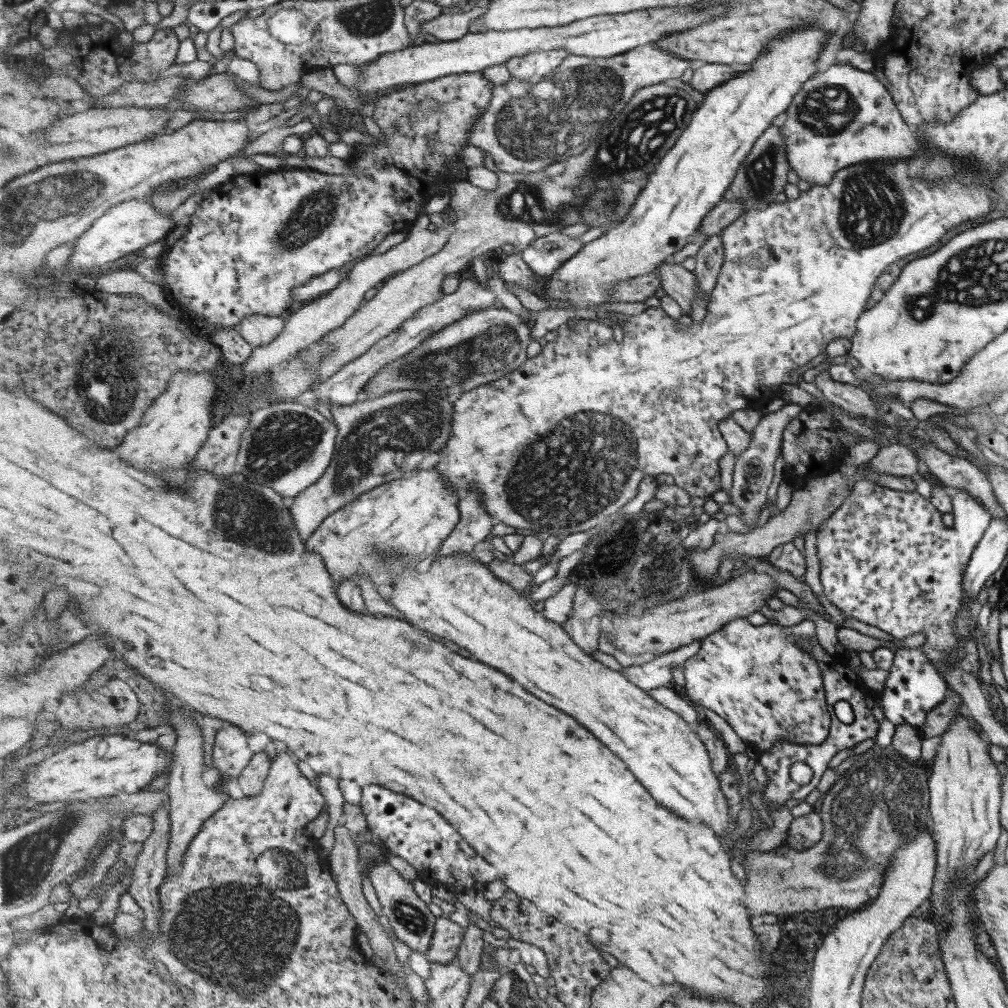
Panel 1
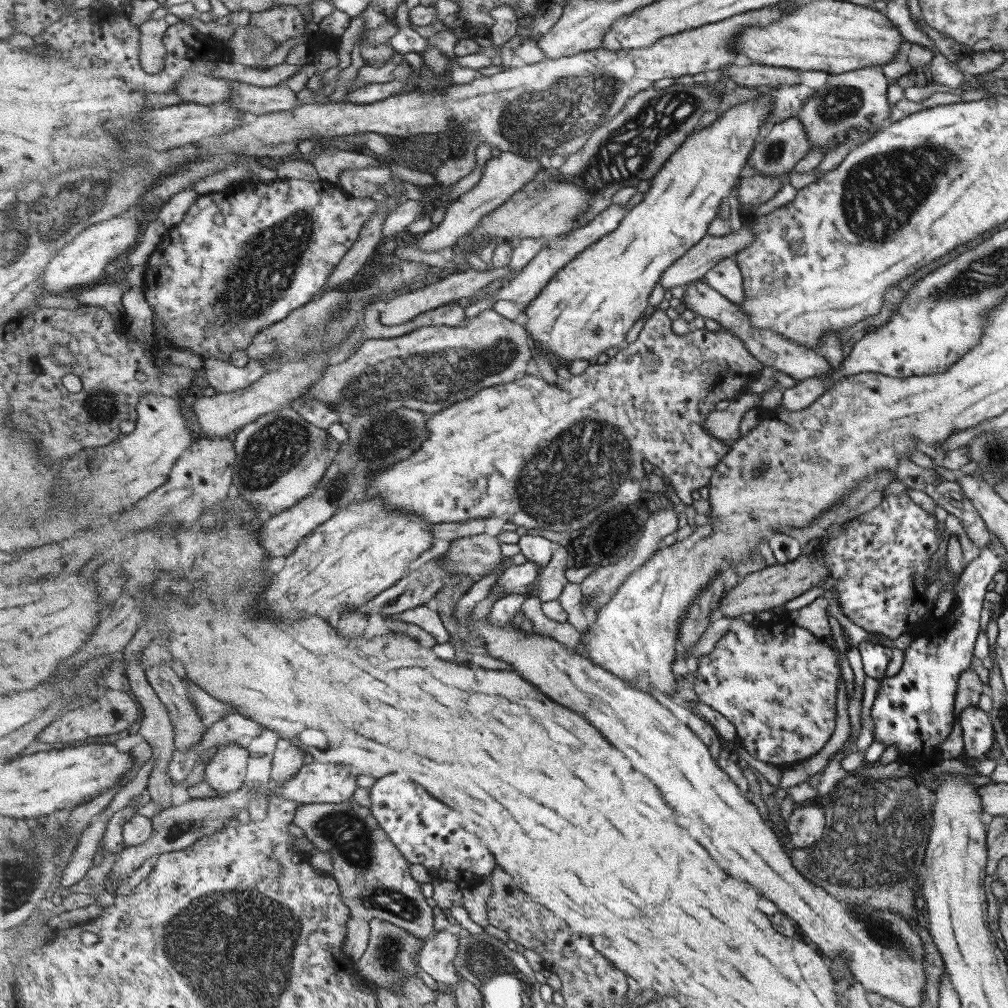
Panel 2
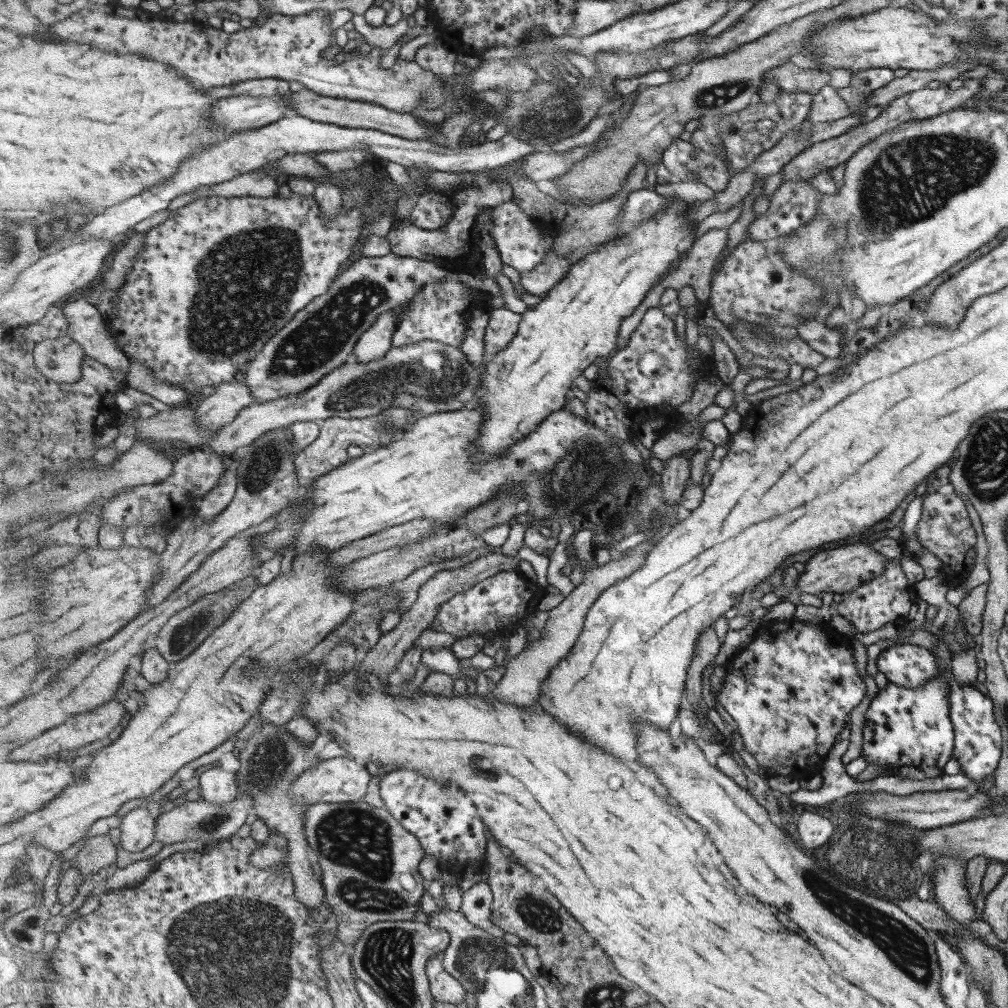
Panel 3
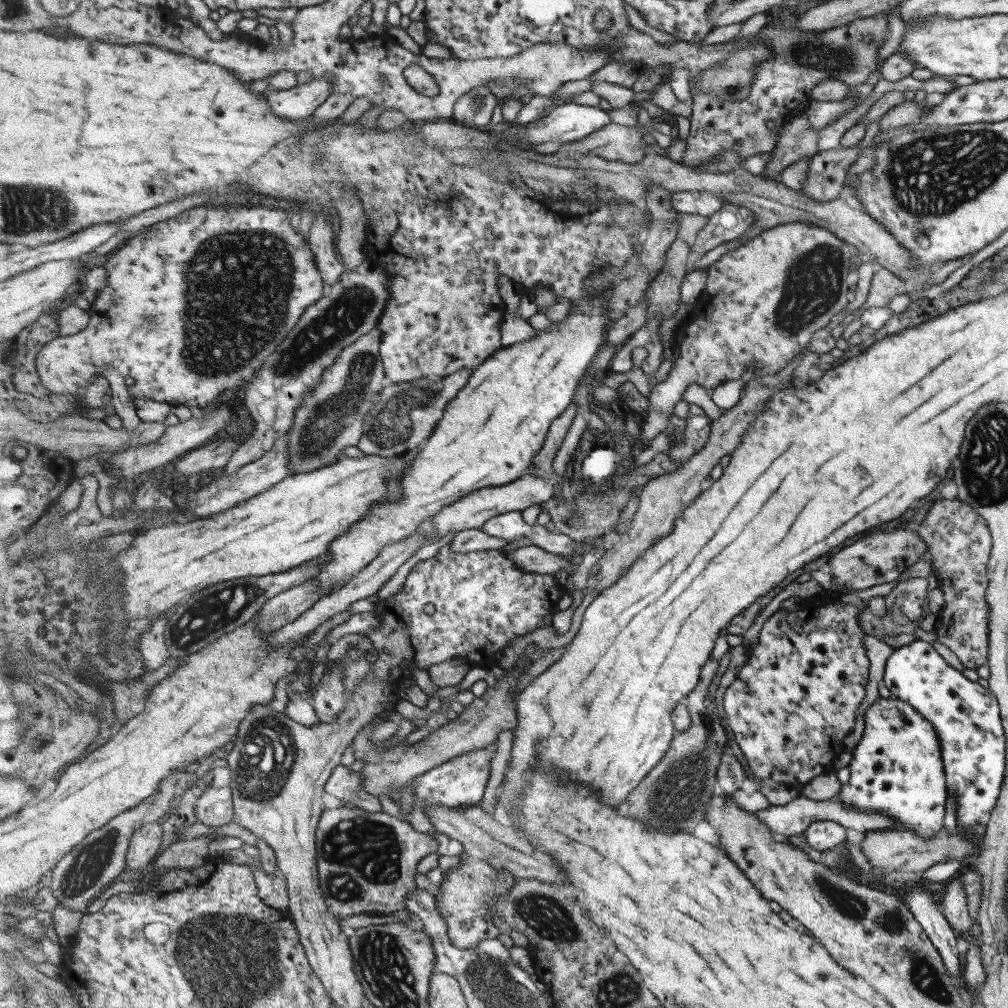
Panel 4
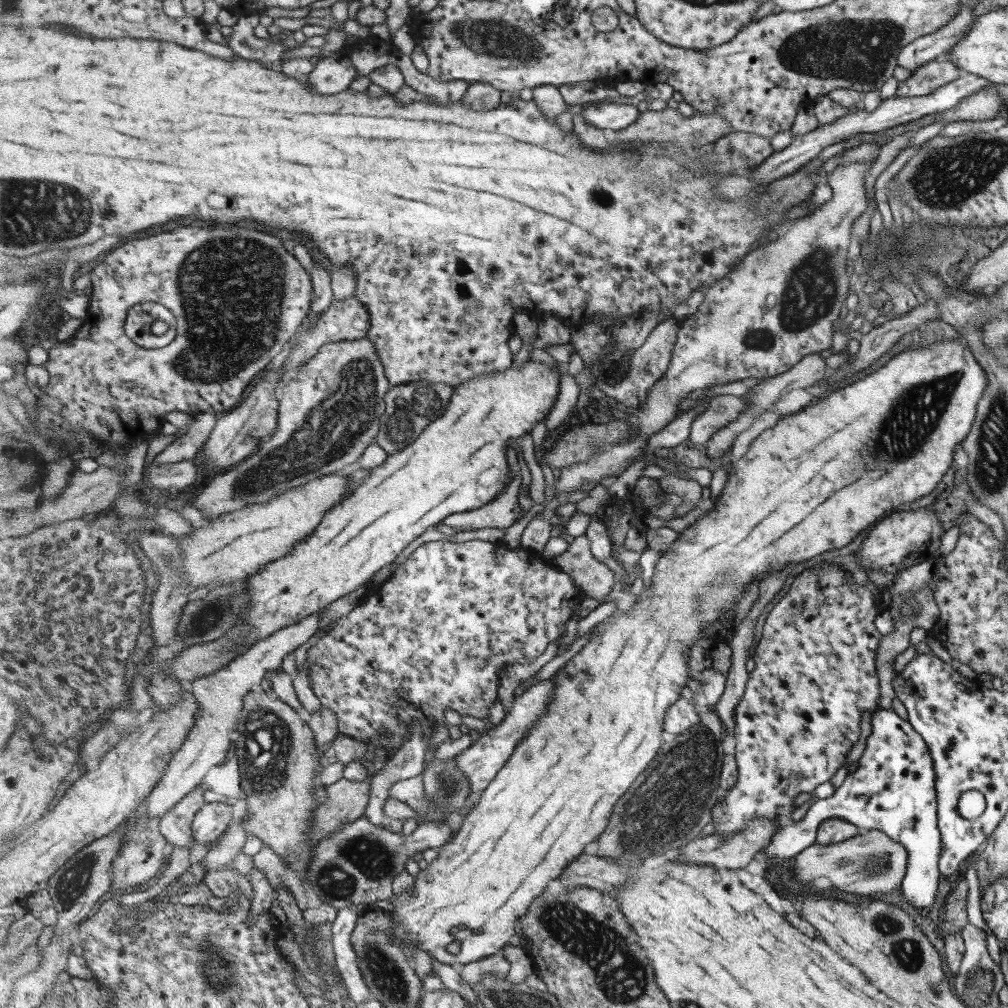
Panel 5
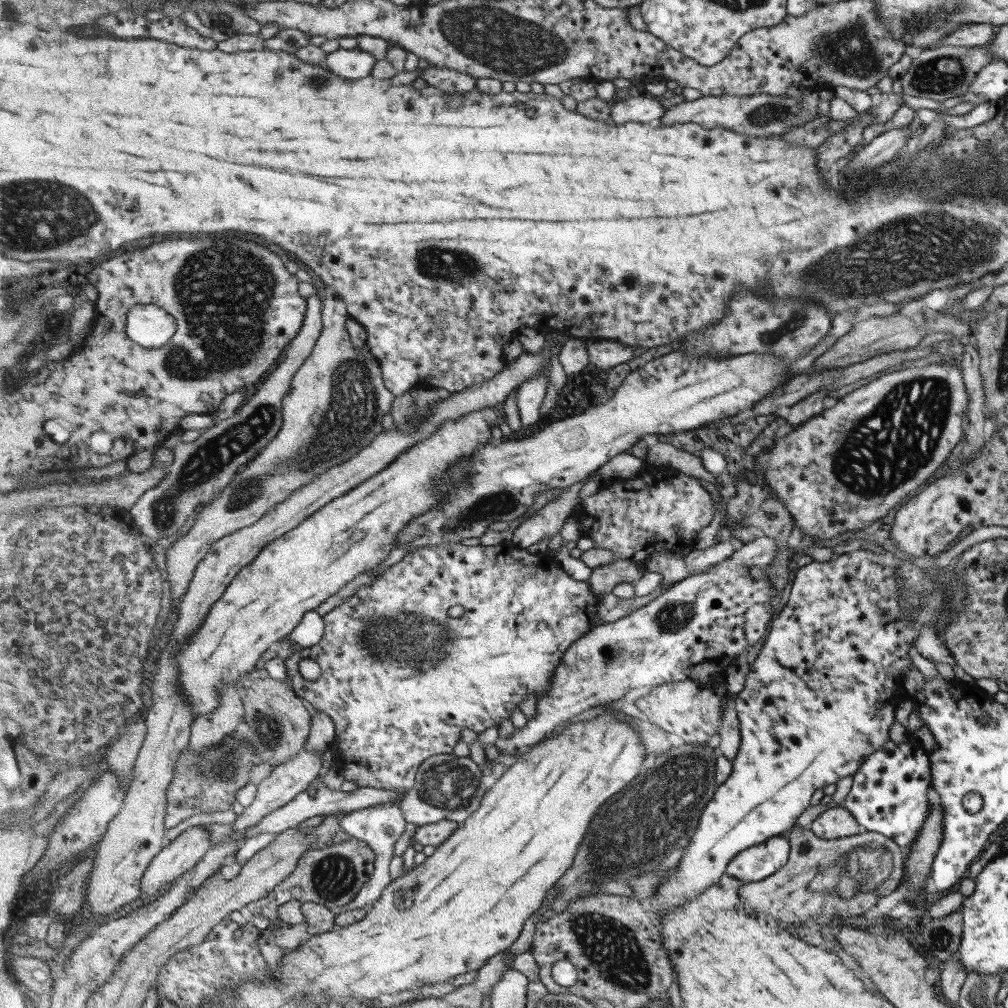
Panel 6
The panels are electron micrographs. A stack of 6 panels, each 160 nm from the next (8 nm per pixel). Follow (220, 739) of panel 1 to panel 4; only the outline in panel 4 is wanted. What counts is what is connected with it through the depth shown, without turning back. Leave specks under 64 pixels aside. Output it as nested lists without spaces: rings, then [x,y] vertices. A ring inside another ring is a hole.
[[[229,787],[207,789],[195,805],[195,815],[199,822],[205,825],[223,826],[233,818],[233,796]]]

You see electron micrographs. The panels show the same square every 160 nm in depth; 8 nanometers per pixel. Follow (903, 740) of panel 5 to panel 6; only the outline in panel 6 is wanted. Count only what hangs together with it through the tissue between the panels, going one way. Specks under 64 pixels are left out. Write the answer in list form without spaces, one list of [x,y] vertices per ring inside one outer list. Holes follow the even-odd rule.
[[[907,733],[904,742],[895,744],[887,739],[882,747],[875,749],[873,754],[859,766],[859,770],[852,775],[852,784],[844,798],[844,809],[852,816],[859,826],[865,831],[882,834],[890,838],[903,853],[914,843],[916,836],[924,826],[925,819],[930,811],[931,786],[929,760],[920,740],[914,738],[912,733]],[[781,834],[766,838],[737,854],[726,872],[745,884],[763,880],[786,863],[790,847],[787,838]]]

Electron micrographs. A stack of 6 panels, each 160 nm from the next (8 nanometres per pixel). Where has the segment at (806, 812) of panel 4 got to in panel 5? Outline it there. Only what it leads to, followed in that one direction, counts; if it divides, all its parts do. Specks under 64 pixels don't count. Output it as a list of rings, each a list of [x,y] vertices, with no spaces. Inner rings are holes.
[[[753,817],[753,820],[750,820],[750,823],[741,832],[726,839],[715,834],[705,835],[682,847],[682,850],[677,852],[677,856],[680,861],[696,865],[711,865],[718,869],[743,869],[753,860],[753,856],[757,854],[758,850],[762,850],[766,844],[769,844],[771,835],[778,829],[778,826],[780,824],[774,823],[771,819]]]

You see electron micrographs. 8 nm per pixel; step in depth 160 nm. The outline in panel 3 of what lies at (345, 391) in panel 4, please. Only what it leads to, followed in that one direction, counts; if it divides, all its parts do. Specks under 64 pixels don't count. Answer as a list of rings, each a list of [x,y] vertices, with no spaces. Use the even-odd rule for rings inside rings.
[[[389,309],[383,313],[356,344],[353,354],[357,361],[368,363],[385,356],[394,345],[393,337],[400,322],[400,310]]]

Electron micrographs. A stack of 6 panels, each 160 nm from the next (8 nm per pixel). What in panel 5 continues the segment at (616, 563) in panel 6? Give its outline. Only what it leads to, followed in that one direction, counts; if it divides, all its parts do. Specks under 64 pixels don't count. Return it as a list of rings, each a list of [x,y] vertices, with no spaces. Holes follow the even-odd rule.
[[[585,535],[575,538],[562,555],[555,558],[545,556],[545,559],[561,571],[571,574],[586,594],[600,598],[601,604],[602,598],[616,592],[618,583],[615,580],[615,572],[591,554],[591,542]]]

